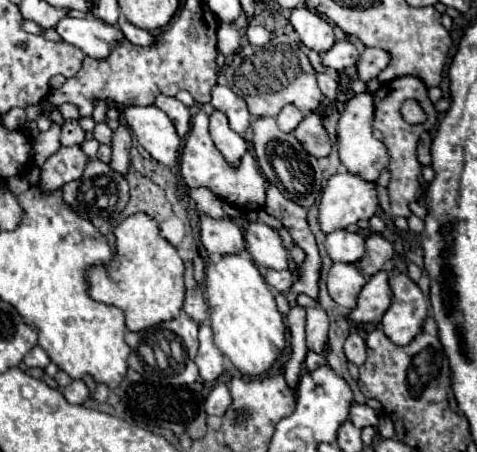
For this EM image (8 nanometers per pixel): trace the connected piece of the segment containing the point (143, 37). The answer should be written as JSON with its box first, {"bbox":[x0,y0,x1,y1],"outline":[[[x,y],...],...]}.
{"bbox":[120,23,154,45],"outline":[[[132,23],[120,25],[120,31],[122,31],[122,35],[124,35],[130,43],[134,43],[134,45],[150,45],[150,43],[154,41],[154,37],[152,37],[148,31],[138,29],[138,27],[134,27]]]}

